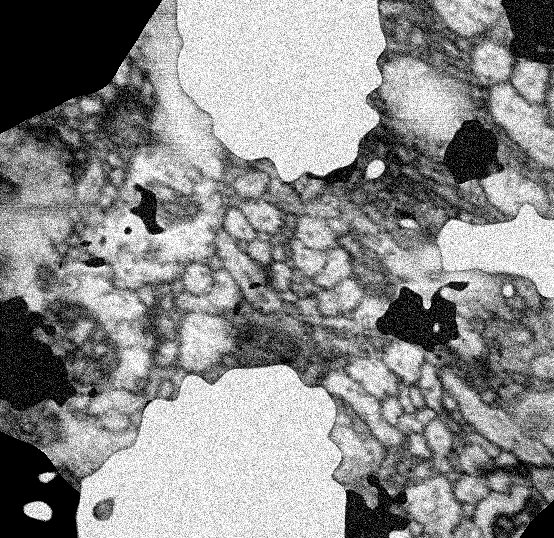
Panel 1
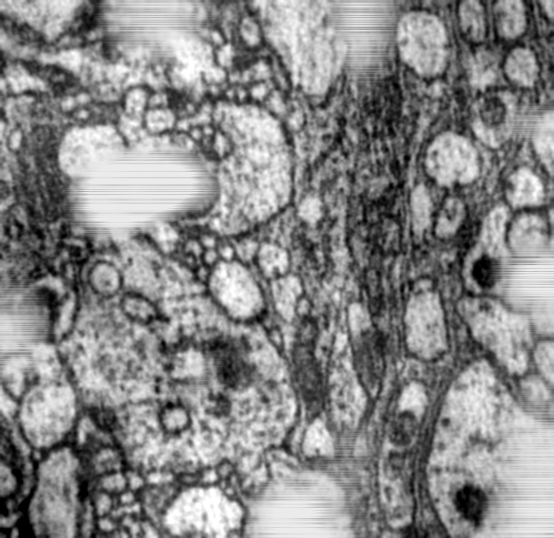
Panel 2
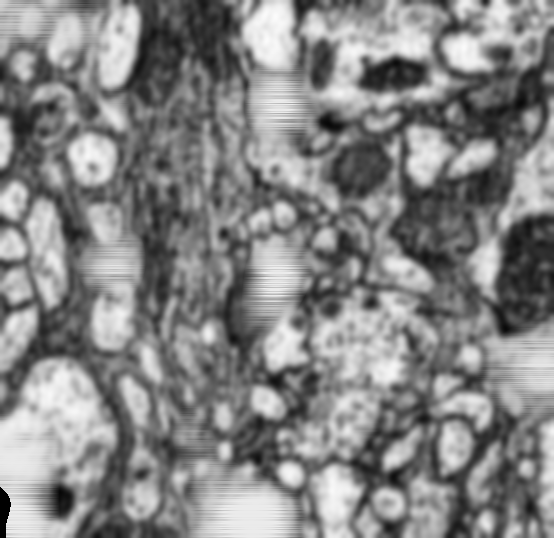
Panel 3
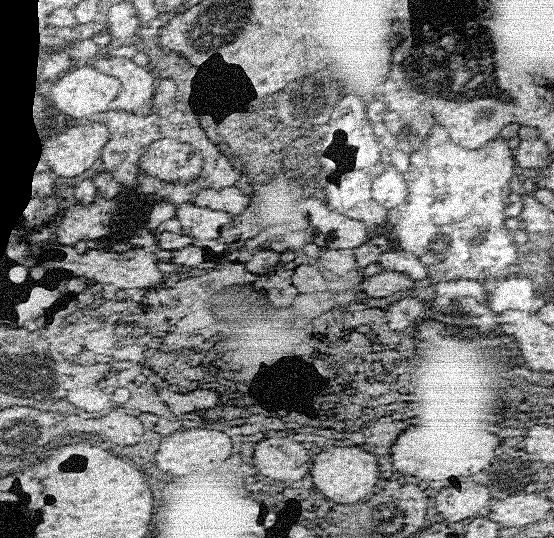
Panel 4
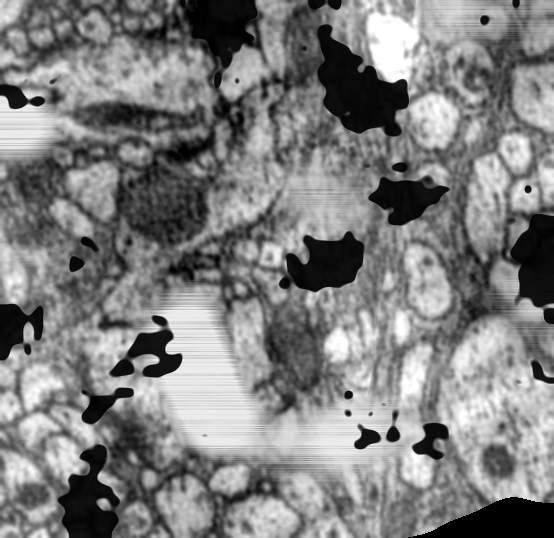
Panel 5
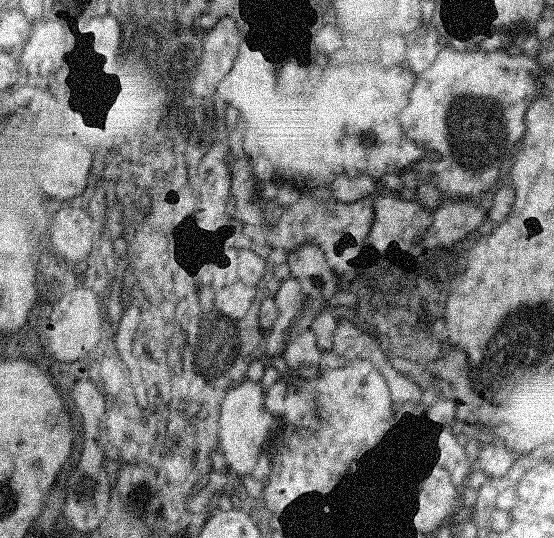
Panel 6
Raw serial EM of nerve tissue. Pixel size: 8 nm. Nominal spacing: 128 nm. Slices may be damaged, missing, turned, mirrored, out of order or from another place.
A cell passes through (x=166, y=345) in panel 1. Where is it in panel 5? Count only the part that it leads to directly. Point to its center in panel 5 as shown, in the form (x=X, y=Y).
(x=63, y=156)

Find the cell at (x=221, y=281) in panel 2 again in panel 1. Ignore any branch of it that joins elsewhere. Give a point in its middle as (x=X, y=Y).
(x=495, y=423)

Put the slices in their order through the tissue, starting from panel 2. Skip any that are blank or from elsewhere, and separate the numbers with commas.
2, 5, 3, 6, 4, 1

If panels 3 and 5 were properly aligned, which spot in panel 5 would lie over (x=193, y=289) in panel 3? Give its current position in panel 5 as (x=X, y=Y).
(x=343, y=310)

